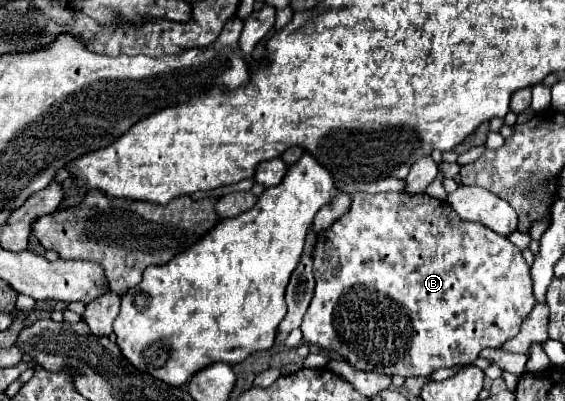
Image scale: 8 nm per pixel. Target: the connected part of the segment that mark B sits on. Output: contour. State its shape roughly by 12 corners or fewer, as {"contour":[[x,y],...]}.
{"contour":[[354,193],[300,327],[428,377],[518,335],[508,237],[426,193]]}

